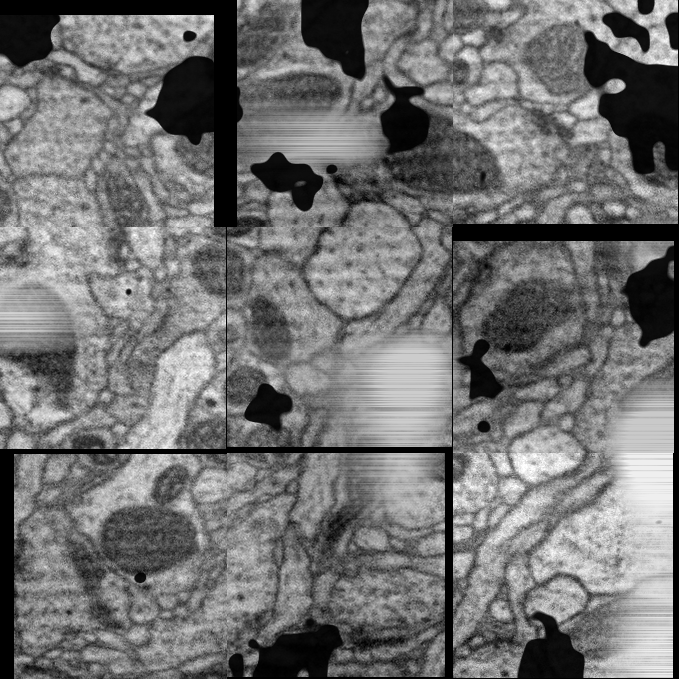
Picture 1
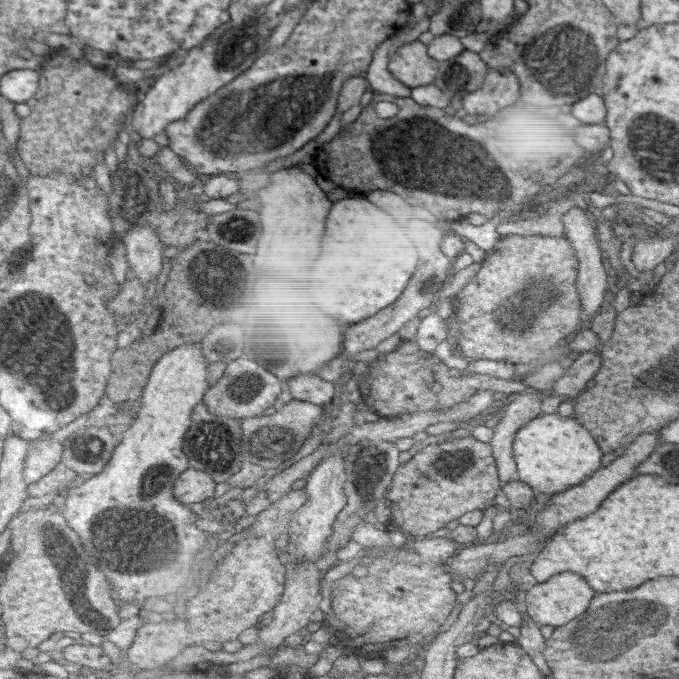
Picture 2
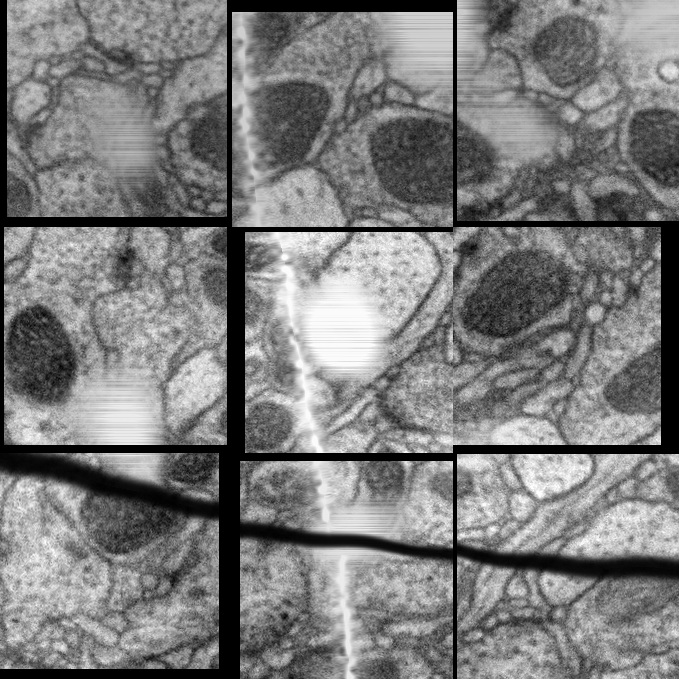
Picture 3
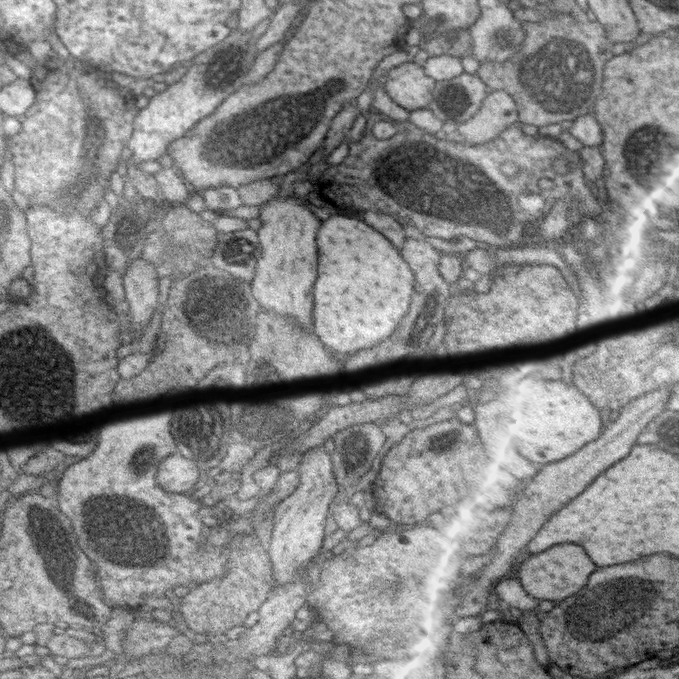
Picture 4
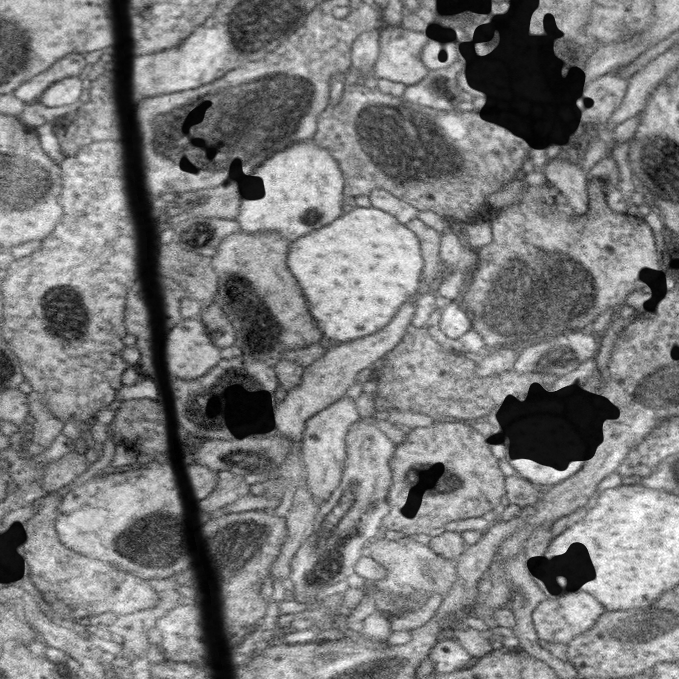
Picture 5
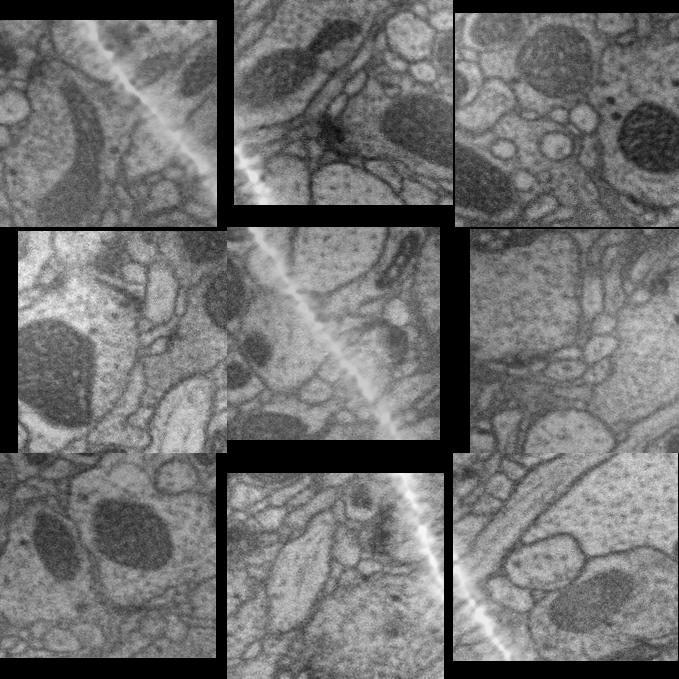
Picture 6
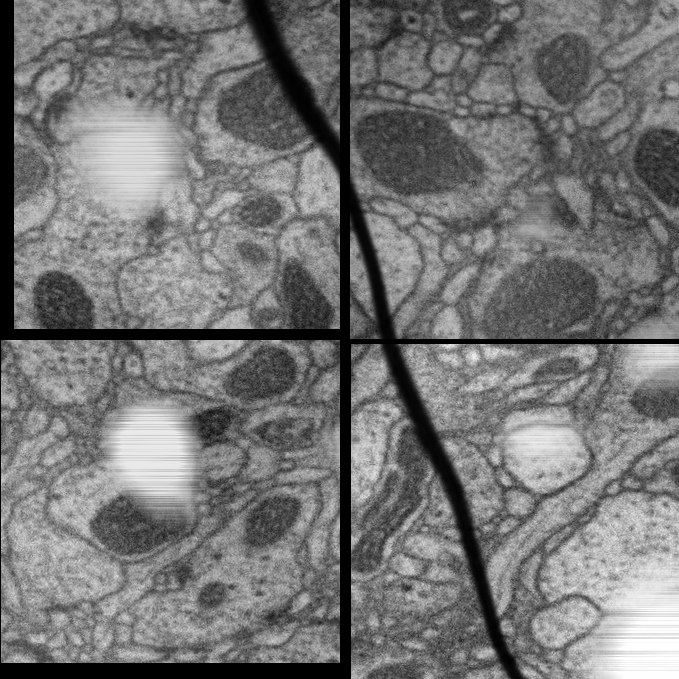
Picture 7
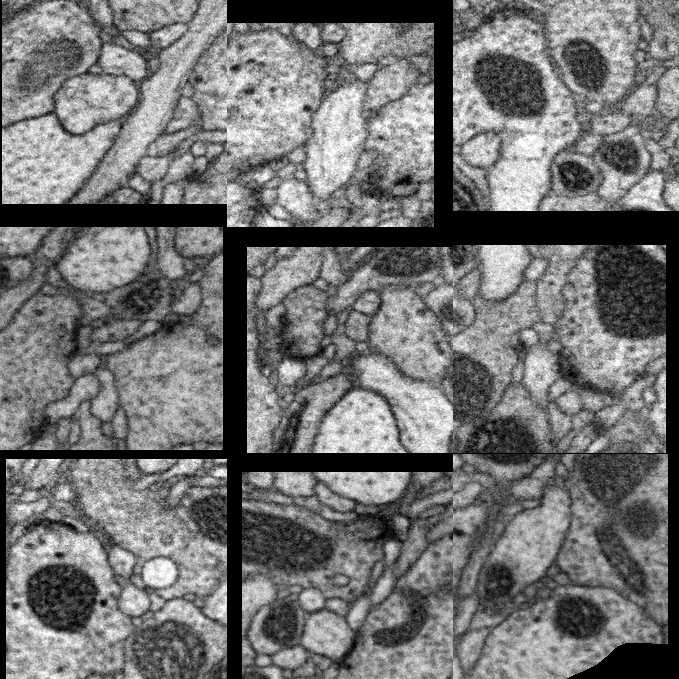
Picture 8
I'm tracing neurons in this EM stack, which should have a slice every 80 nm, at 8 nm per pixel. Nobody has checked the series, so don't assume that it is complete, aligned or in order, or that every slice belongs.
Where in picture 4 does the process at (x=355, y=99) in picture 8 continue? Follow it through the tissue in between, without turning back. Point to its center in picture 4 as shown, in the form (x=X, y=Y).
(x=298, y=528)

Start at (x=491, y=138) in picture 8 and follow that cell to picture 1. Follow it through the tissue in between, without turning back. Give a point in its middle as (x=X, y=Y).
(x=214, y=485)

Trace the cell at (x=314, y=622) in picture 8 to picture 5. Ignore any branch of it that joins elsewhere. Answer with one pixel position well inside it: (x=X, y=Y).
(x=399, y=60)

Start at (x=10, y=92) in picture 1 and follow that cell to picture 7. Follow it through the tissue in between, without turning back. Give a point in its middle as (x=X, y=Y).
(x=58, y=77)

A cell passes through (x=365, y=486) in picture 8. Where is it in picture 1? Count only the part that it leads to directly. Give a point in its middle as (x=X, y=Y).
(x=369, y=255)

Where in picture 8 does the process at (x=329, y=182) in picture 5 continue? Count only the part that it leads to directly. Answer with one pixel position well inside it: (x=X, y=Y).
(x=426, y=422)

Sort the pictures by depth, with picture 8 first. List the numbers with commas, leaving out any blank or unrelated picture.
8, 6, 4, 2, 1, 3, 7, 5

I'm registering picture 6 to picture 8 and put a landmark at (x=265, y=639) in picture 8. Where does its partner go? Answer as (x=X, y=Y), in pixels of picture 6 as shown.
(x=465, y=77)

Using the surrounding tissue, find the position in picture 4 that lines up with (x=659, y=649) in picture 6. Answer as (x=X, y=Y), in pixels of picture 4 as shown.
(x=669, y=659)

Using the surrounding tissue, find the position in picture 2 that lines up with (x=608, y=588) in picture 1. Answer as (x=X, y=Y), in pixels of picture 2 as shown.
(x=615, y=590)

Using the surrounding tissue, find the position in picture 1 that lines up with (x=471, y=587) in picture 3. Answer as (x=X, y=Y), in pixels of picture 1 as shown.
(x=459, y=608)

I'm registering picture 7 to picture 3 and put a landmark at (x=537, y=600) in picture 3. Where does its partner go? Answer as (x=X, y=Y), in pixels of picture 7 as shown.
(x=526, y=638)

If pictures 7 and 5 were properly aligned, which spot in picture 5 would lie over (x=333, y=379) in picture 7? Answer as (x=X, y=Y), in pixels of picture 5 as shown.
(x=298, y=406)

